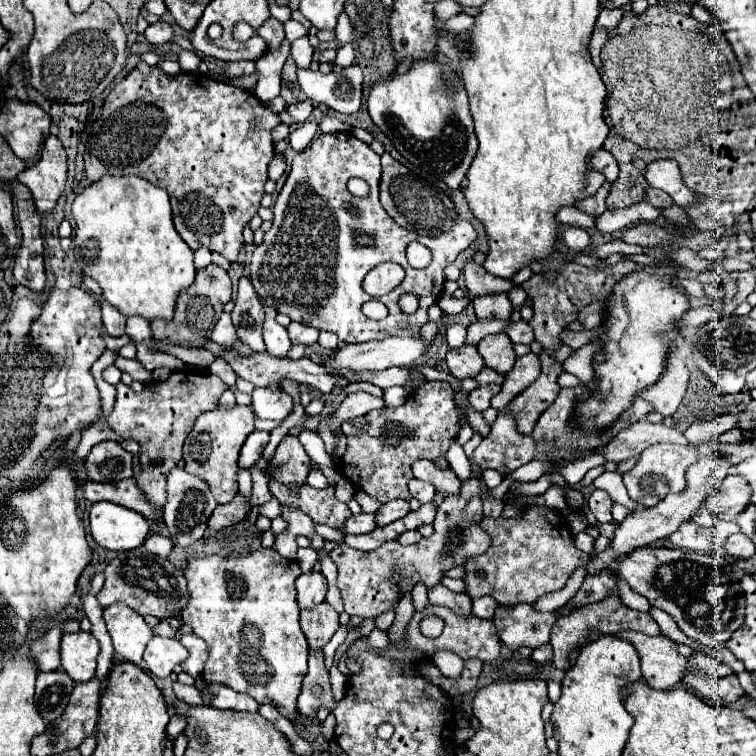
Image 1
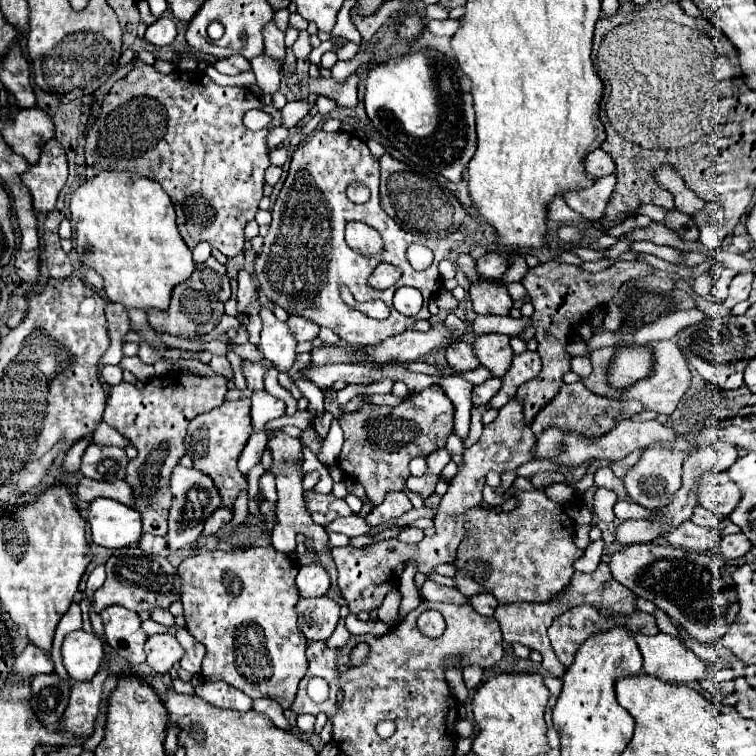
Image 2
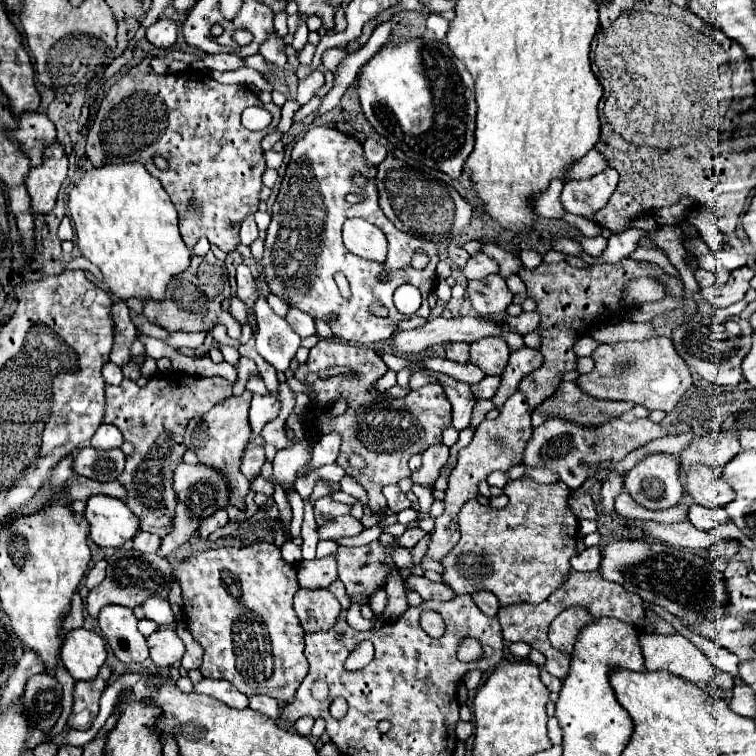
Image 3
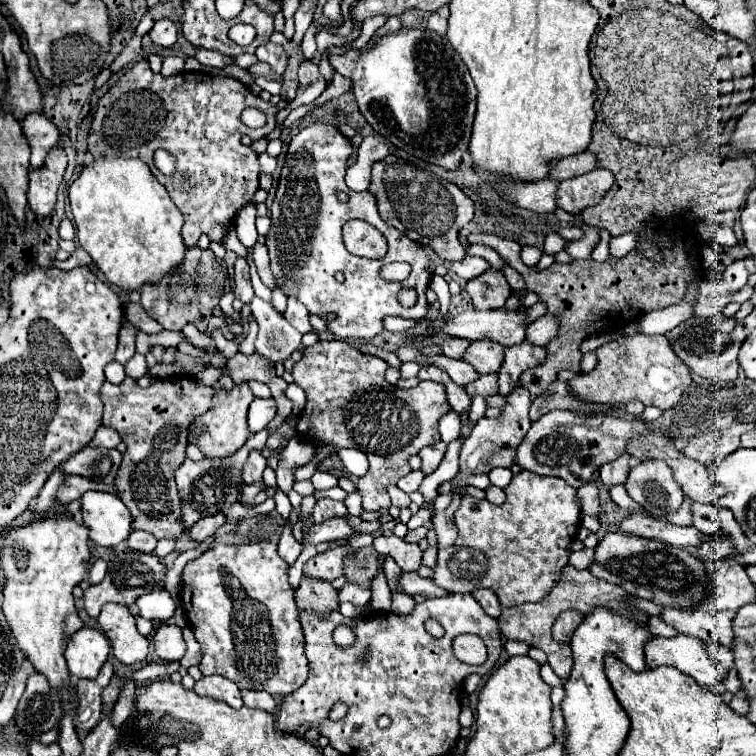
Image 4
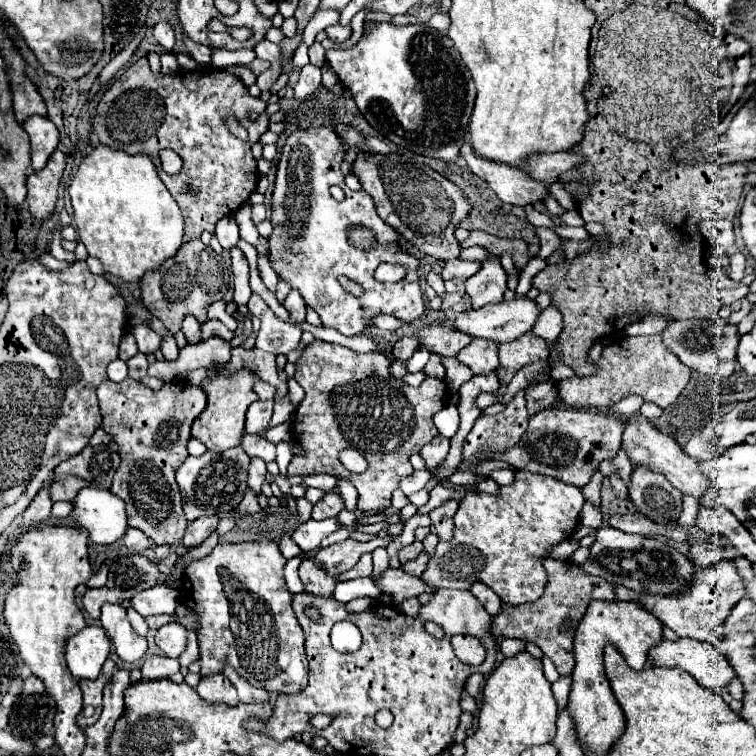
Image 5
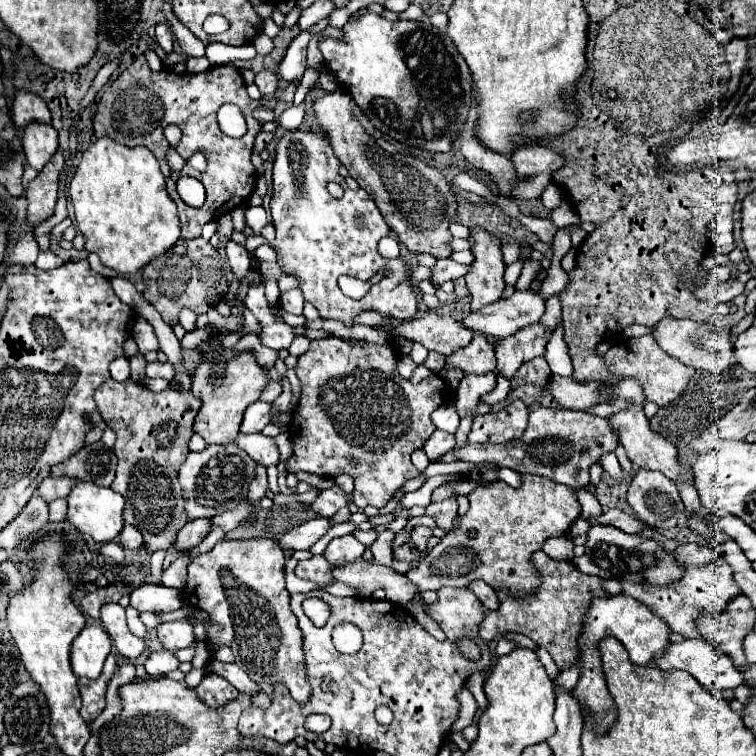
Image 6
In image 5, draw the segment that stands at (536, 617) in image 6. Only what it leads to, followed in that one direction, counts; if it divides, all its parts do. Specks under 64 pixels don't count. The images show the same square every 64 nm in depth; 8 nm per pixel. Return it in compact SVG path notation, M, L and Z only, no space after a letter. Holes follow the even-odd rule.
M544 558L544 566L548 572L548 584L536 602L520 604L520 606L502 606L502 612L492 618L492 634L502 638L520 638L526 642L534 642L556 666L560 676L568 676L574 668L574 634L572 630L578 626L580 618L584 616L588 604L592 600L616 600L614 584L608 584L606 580L600 580L596 576L586 574L580 566L576 566L570 560L552 560ZM566 620L572 620L572 630L568 634L562 632L562 624Z

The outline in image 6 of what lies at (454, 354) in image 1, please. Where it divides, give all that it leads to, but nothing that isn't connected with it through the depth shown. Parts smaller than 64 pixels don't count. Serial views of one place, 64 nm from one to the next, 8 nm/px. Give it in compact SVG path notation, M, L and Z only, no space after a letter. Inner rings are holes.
M428 312L420 320L398 322L394 328L394 336L404 336L408 340L420 342L426 350L436 350L450 356L456 350L464 348L474 334L468 332L468 328L464 328L452 316Z

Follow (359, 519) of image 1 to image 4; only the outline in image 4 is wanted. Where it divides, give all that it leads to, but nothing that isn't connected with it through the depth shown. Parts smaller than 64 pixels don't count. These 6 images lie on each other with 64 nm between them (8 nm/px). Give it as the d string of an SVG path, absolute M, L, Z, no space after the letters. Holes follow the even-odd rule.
M332 518L326 520L324 524L314 524L312 530L304 536L302 544L320 544L320 542L330 542L330 540L346 540L354 534L356 530L348 524L346 518Z

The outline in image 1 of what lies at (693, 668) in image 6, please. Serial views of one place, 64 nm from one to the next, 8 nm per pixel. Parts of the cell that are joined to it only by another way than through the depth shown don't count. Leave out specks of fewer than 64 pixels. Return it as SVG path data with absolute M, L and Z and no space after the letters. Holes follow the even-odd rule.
M624 630L616 634L618 638L630 642L638 656L642 668L642 680L650 688L668 690L682 682L684 672L688 672L688 658L680 656L674 642L666 636L646 636L642 632Z

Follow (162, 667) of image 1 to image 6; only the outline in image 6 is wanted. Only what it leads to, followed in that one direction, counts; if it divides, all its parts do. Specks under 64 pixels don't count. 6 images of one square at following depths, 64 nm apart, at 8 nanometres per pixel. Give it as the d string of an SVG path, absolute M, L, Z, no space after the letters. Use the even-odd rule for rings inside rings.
M176 620L176 622L166 622L158 628L158 640L164 650L176 652L194 642L194 630L188 620Z

